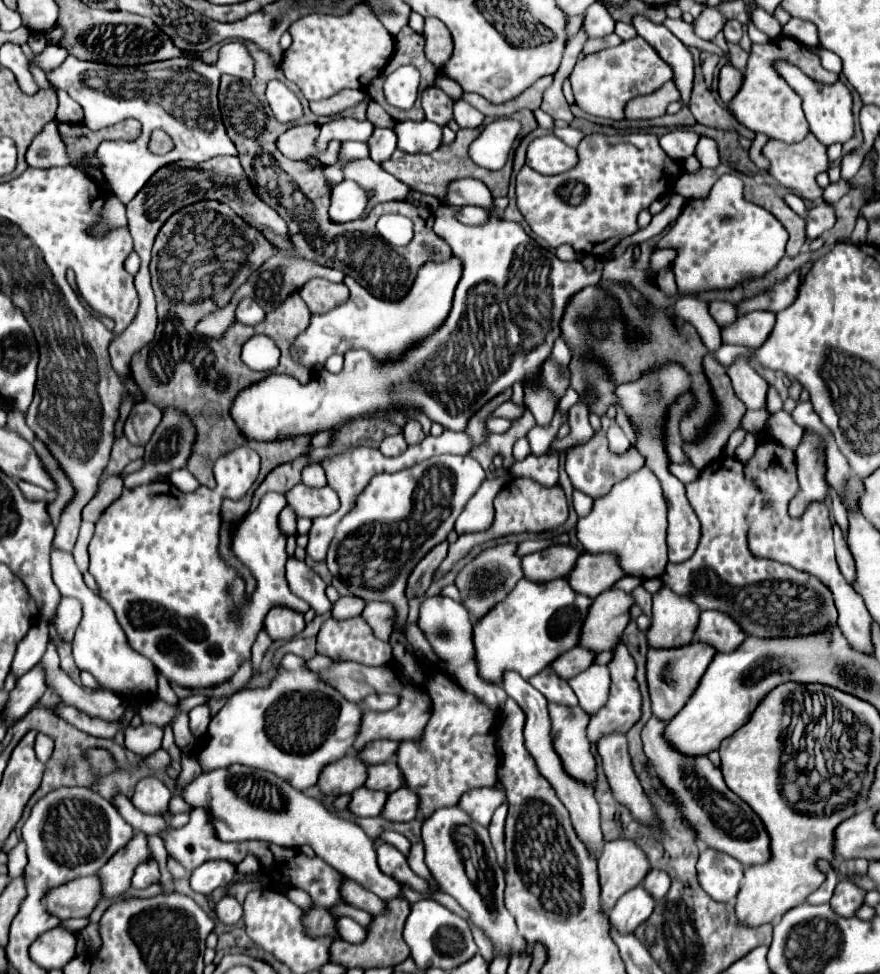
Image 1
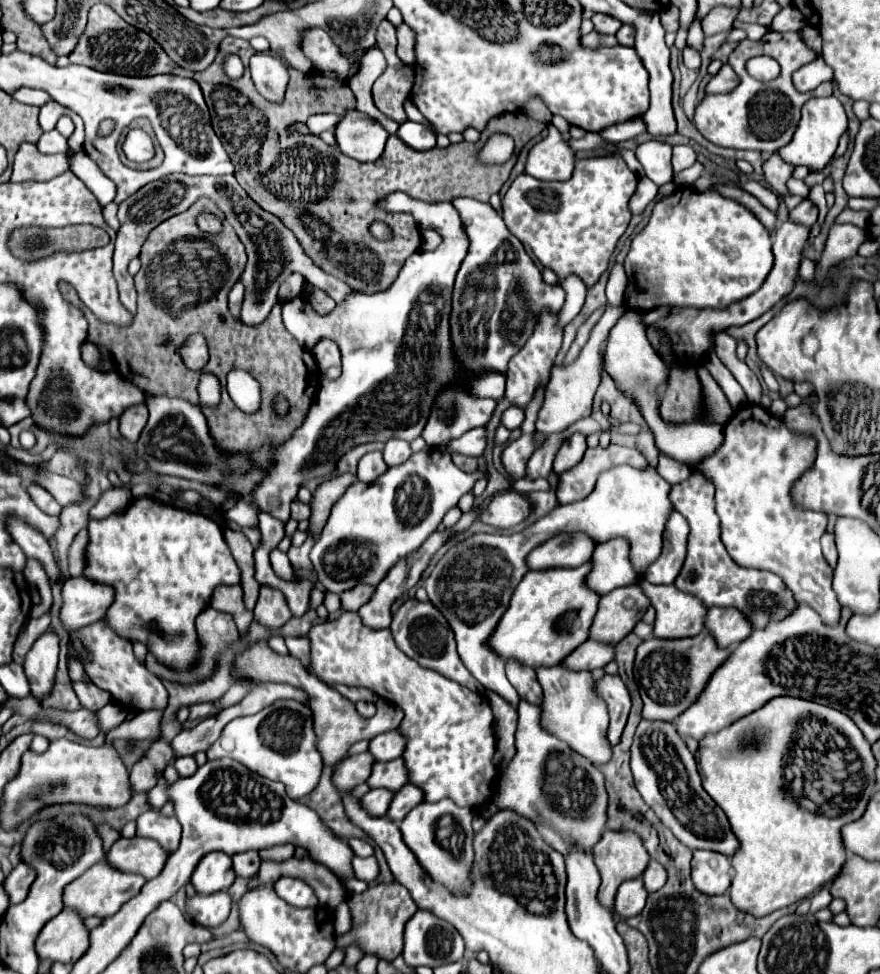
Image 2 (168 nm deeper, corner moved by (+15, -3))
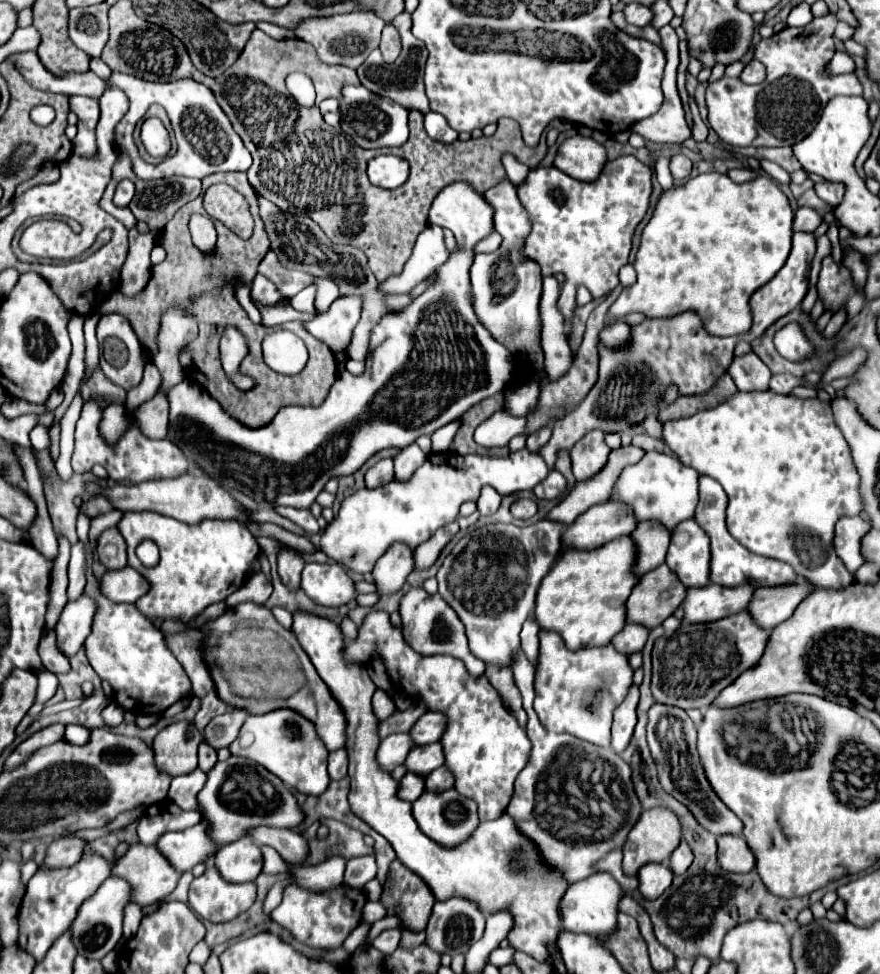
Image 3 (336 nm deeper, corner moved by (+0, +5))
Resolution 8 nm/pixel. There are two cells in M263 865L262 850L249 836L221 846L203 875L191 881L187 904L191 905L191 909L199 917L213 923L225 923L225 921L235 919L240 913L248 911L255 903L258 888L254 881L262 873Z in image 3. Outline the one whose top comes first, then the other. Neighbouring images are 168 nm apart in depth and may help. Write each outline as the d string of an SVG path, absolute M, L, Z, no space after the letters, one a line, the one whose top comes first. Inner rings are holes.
M246 836L218 848L212 863L225 881L248 883L262 873L264 858L260 846Z
M212 862L208 864L203 875L195 877L190 885L187 904L191 905L191 909L199 917L203 917L207 921L213 921L213 923L231 921L231 919L238 917L240 913L248 911L255 903L258 892L257 885L254 882L231 883L230 881L225 881Z

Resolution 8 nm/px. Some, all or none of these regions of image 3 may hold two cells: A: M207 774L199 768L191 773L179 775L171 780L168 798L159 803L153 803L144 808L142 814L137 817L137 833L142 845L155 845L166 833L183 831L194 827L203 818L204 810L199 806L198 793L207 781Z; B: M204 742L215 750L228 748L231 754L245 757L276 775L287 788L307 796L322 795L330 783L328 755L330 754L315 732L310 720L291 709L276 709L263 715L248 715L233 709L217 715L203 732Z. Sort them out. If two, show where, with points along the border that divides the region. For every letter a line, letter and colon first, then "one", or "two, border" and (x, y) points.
A: two, border (167, 798), (184, 809), (195, 809), (202, 815)
B: two, border (248, 715), (238, 729), (235, 738), (228, 745), (228, 748)

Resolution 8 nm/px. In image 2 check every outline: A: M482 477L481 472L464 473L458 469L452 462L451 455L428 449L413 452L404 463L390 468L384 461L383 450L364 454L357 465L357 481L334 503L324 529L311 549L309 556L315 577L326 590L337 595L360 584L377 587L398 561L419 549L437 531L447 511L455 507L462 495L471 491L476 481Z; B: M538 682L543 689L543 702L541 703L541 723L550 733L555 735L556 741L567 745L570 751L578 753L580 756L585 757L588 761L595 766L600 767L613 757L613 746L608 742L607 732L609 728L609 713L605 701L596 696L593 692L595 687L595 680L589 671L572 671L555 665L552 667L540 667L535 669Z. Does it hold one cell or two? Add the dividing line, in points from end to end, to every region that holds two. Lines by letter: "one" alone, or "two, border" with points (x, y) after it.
A: two, border (389, 468), (371, 482), (357, 481)
B: one

